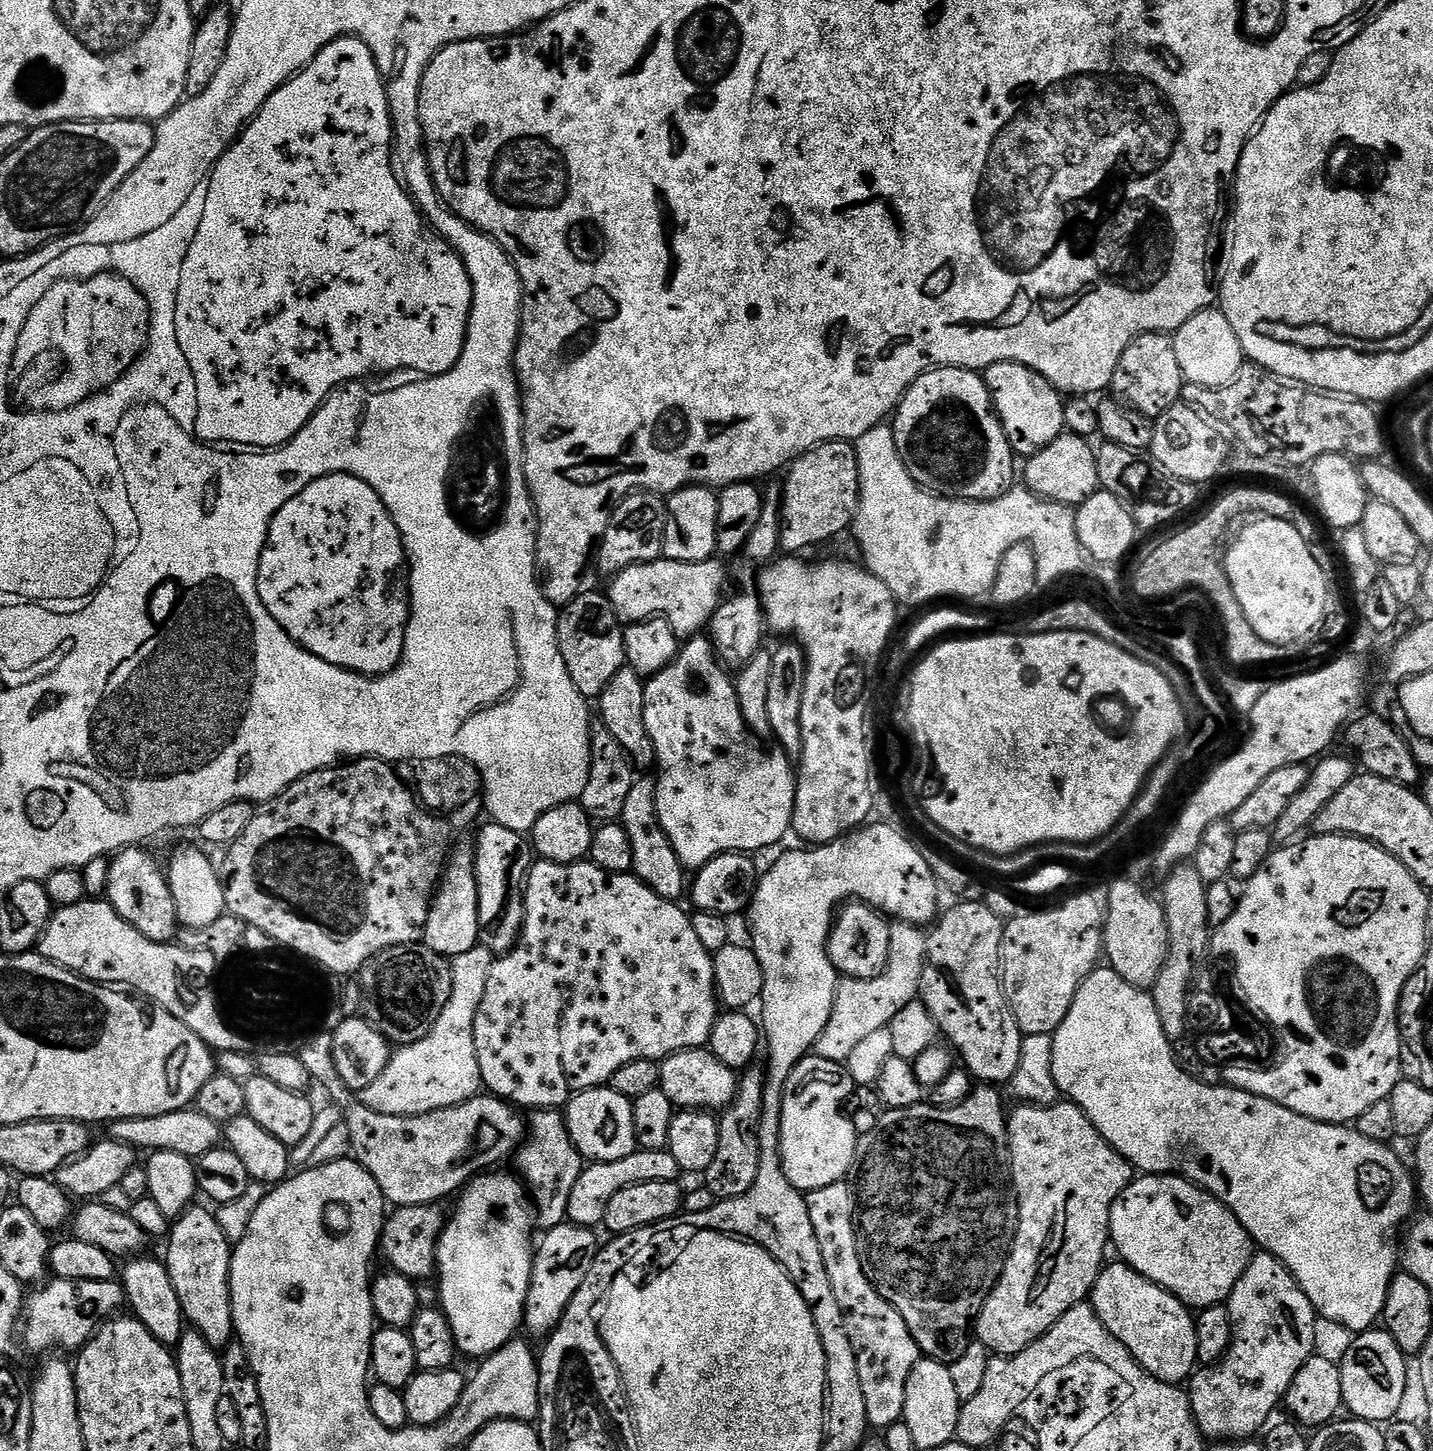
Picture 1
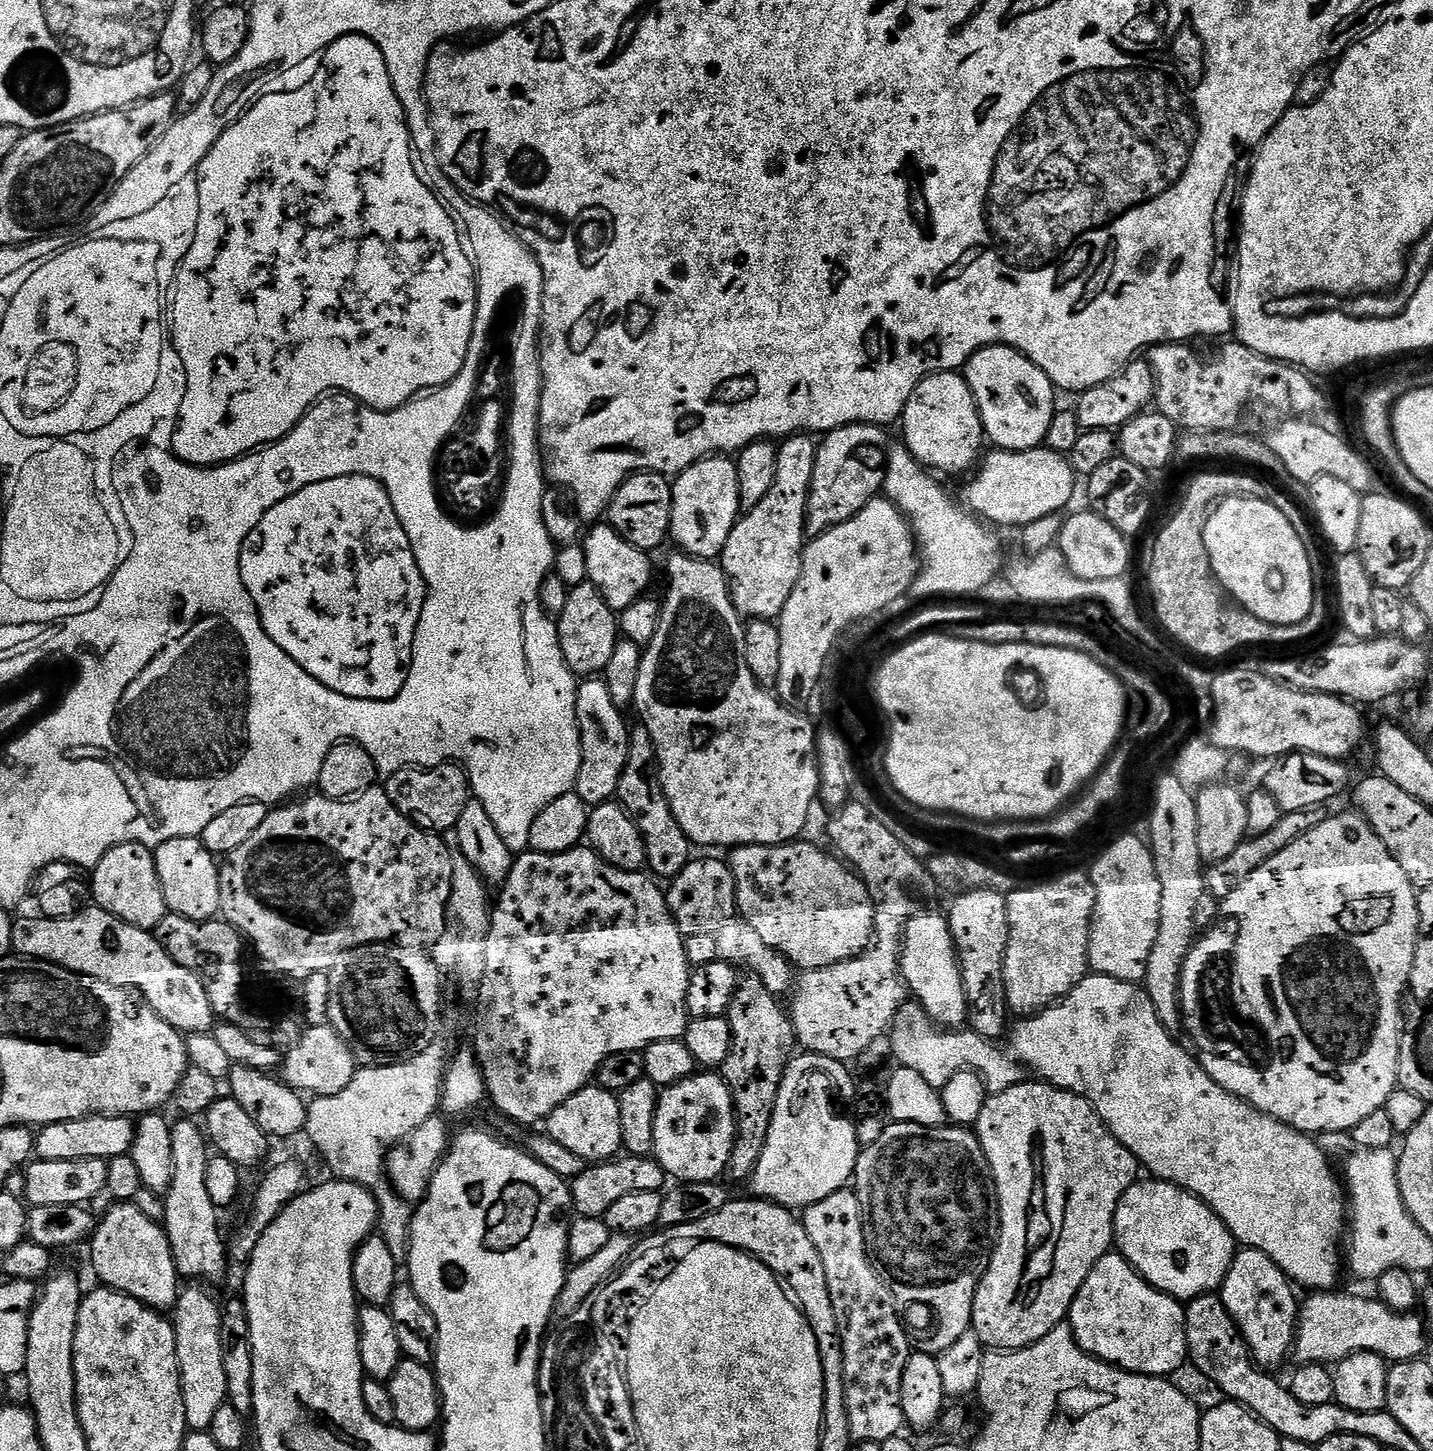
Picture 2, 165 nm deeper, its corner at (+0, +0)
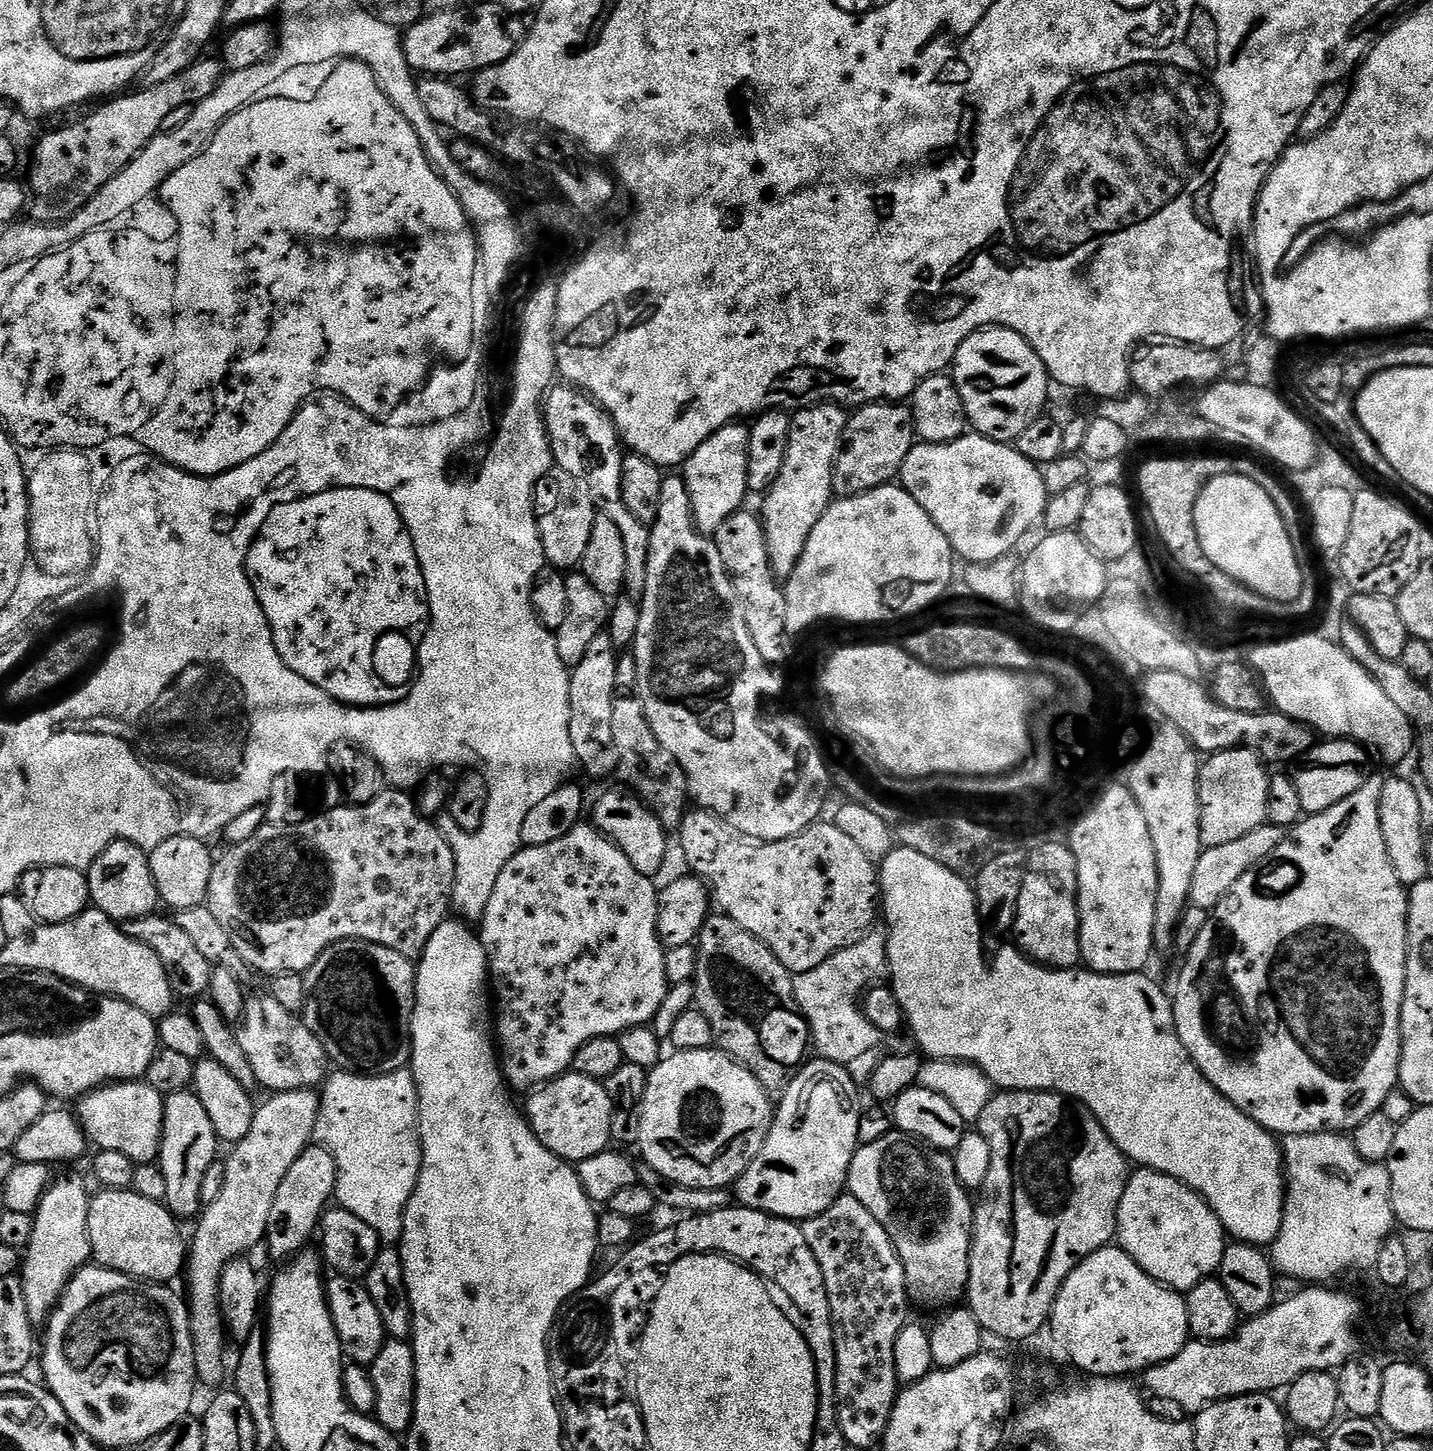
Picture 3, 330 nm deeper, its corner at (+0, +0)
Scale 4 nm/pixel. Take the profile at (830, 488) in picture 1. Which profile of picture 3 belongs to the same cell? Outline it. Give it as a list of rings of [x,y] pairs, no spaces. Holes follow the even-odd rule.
[[[881,402],[857,407],[849,415],[844,447],[836,459],[836,469],[832,471],[835,495],[840,498],[857,496],[893,483],[899,477],[902,462],[906,462],[906,454],[910,454],[917,443],[914,418],[907,403]]]

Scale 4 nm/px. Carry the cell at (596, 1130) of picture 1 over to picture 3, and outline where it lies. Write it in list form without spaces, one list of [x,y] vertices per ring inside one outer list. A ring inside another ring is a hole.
[[[567,1071],[547,1084],[539,1085],[528,1100],[526,1119],[532,1132],[559,1160],[575,1166],[594,1154],[609,1151],[612,1139],[612,1099],[607,1087],[594,1078]]]

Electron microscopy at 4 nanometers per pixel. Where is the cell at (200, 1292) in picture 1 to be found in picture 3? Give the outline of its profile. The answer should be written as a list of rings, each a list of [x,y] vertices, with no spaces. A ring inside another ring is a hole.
[[[195,1091],[167,1093],[164,1101],[164,1129],[160,1139],[160,1154],[158,1163],[162,1175],[166,1178],[166,1198],[163,1203],[169,1212],[177,1218],[183,1216],[199,1217],[202,1211],[200,1191],[202,1178],[206,1170],[218,1158],[218,1141],[214,1125],[196,1097]]]

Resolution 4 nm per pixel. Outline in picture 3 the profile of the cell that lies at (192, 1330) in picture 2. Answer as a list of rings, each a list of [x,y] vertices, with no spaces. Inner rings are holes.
[[[299,1088],[289,1092],[278,1092],[267,1097],[269,1100],[257,1107],[254,1122],[250,1122],[250,1134],[239,1140],[231,1149],[232,1152],[224,1160],[226,1182],[222,1182],[222,1191],[214,1202],[210,1202],[198,1217],[200,1225],[196,1233],[190,1236],[190,1247],[186,1252],[186,1277],[188,1276],[188,1292],[186,1303],[188,1317],[192,1327],[192,1341],[194,1342],[194,1362],[196,1363],[196,1378],[201,1385],[220,1384],[224,1380],[224,1340],[226,1329],[224,1319],[220,1313],[220,1279],[222,1270],[230,1261],[243,1257],[248,1251],[260,1244],[267,1234],[270,1208],[274,1203],[274,1196],[278,1193],[278,1186],[302,1154],[304,1148],[313,1143],[320,1109],[319,1095],[311,1088]]]

